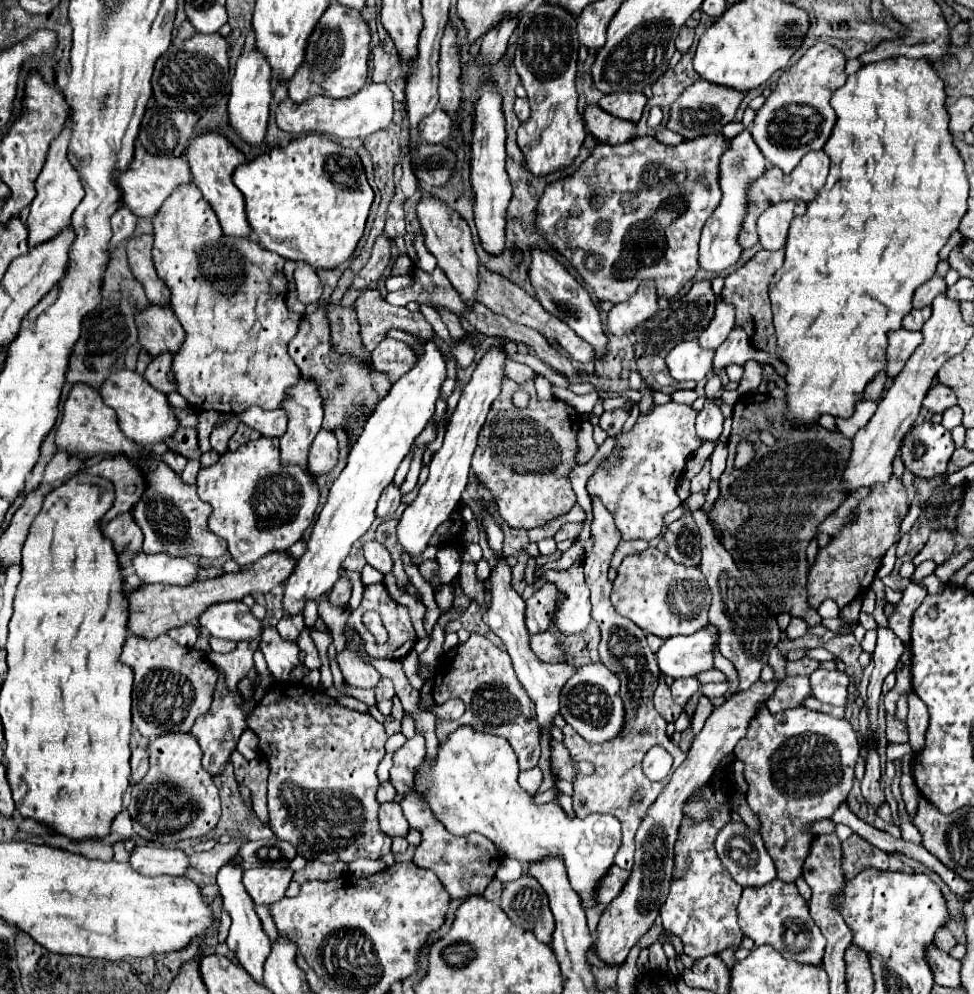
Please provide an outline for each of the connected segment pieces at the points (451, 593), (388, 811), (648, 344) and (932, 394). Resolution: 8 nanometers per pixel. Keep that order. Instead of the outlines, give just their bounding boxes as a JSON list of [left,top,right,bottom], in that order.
[[435,583,455,611],[379,801,409,837],[635,281,717,393],[923,383,957,413]]

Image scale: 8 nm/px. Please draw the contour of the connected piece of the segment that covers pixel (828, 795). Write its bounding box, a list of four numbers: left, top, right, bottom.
[735,707,859,881]

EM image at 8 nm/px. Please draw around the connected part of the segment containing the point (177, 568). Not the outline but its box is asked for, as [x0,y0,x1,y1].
[133,553,199,585]

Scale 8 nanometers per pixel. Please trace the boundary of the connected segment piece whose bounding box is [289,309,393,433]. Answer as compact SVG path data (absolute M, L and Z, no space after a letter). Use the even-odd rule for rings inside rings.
M317 309L311 315L303 315L299 333L289 343L289 355L299 367L301 377L317 383L325 409L323 429L327 431L341 429L345 433L351 433L359 425L359 421L365 423L365 419L375 411L375 405L389 393L389 387L393 385L389 373L375 369L371 361L361 361L355 355L337 353L335 345L331 343L329 321L323 309Z

